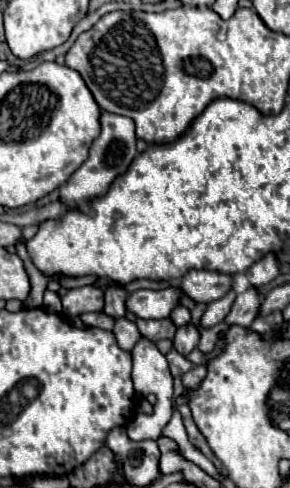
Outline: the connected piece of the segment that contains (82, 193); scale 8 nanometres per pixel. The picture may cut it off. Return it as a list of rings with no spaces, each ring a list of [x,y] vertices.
[[[101,113],[101,135],[93,141],[91,149],[89,149],[89,157],[87,161],[69,177],[65,189],[61,191],[61,199],[65,203],[83,203],[83,201],[91,201],[93,197],[103,195],[109,185],[113,183],[115,177],[123,175],[129,167],[129,163],[135,159],[137,149],[135,149],[135,125],[129,117],[123,115],[115,115],[115,113]]]

